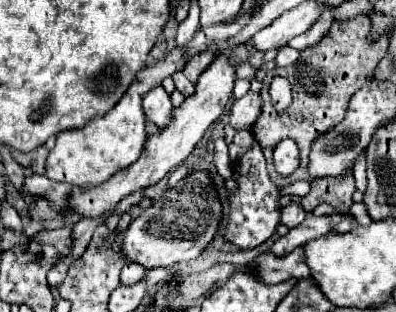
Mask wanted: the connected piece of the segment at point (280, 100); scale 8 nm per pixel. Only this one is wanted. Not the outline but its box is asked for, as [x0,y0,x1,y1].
[269,76,293,114]

